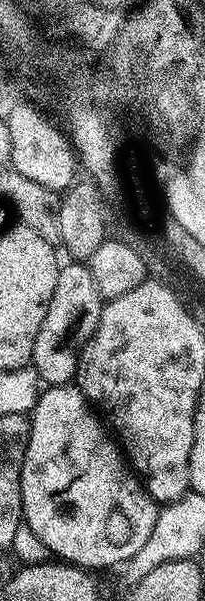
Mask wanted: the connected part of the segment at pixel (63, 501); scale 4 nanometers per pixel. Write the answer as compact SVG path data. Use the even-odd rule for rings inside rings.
M79 385L41 389L30 417L30 440L26 460L22 460L23 525L32 529L34 536L46 544L49 555L88 572L124 564L153 531L158 503L144 489L143 481L126 461L117 439Z

